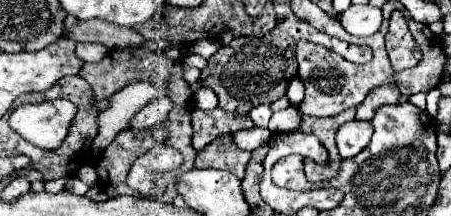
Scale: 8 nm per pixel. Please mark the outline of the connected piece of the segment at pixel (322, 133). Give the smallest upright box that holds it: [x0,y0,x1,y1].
[296,107,356,147]

